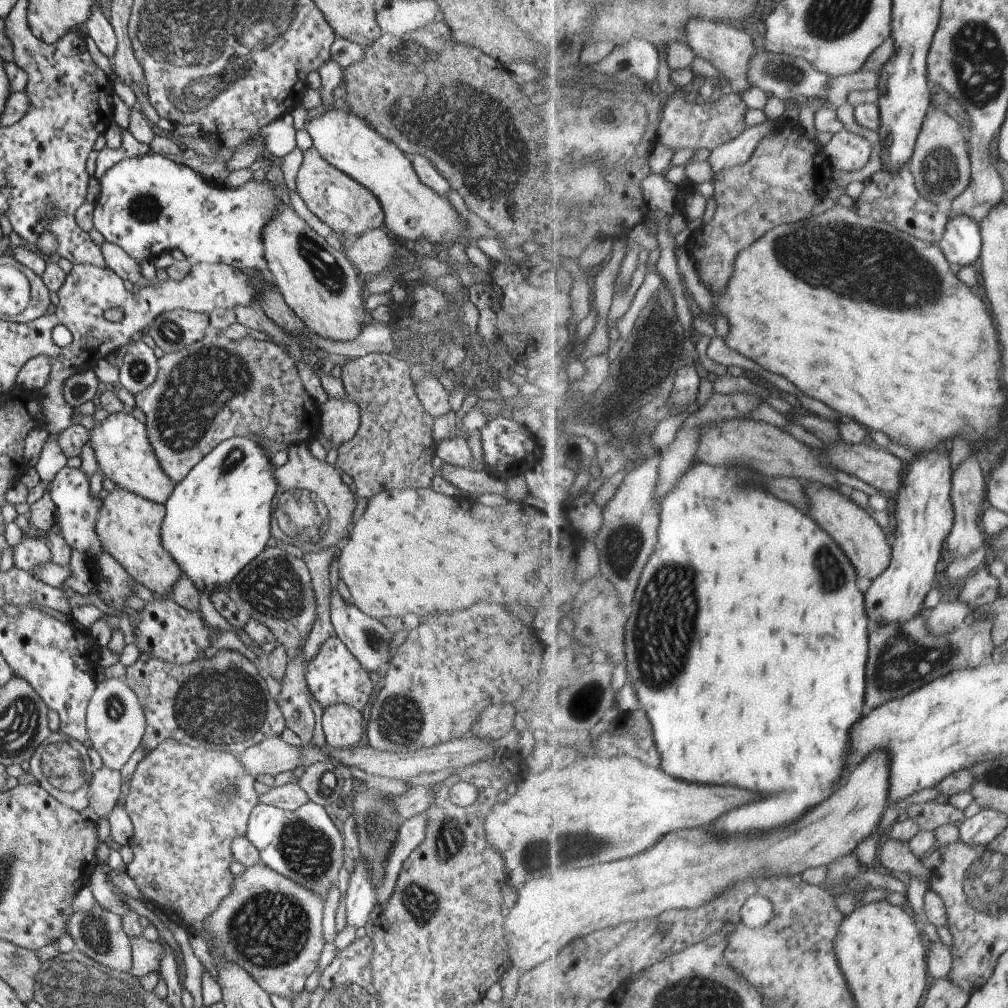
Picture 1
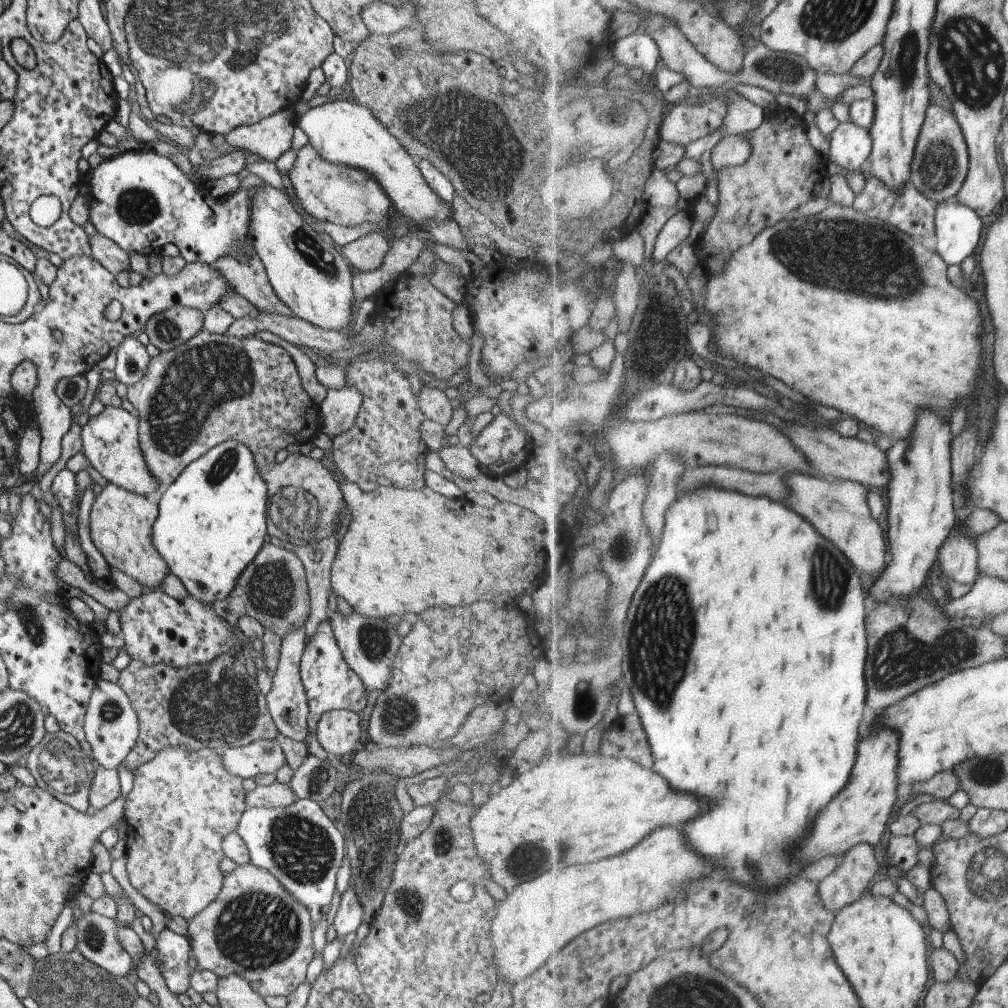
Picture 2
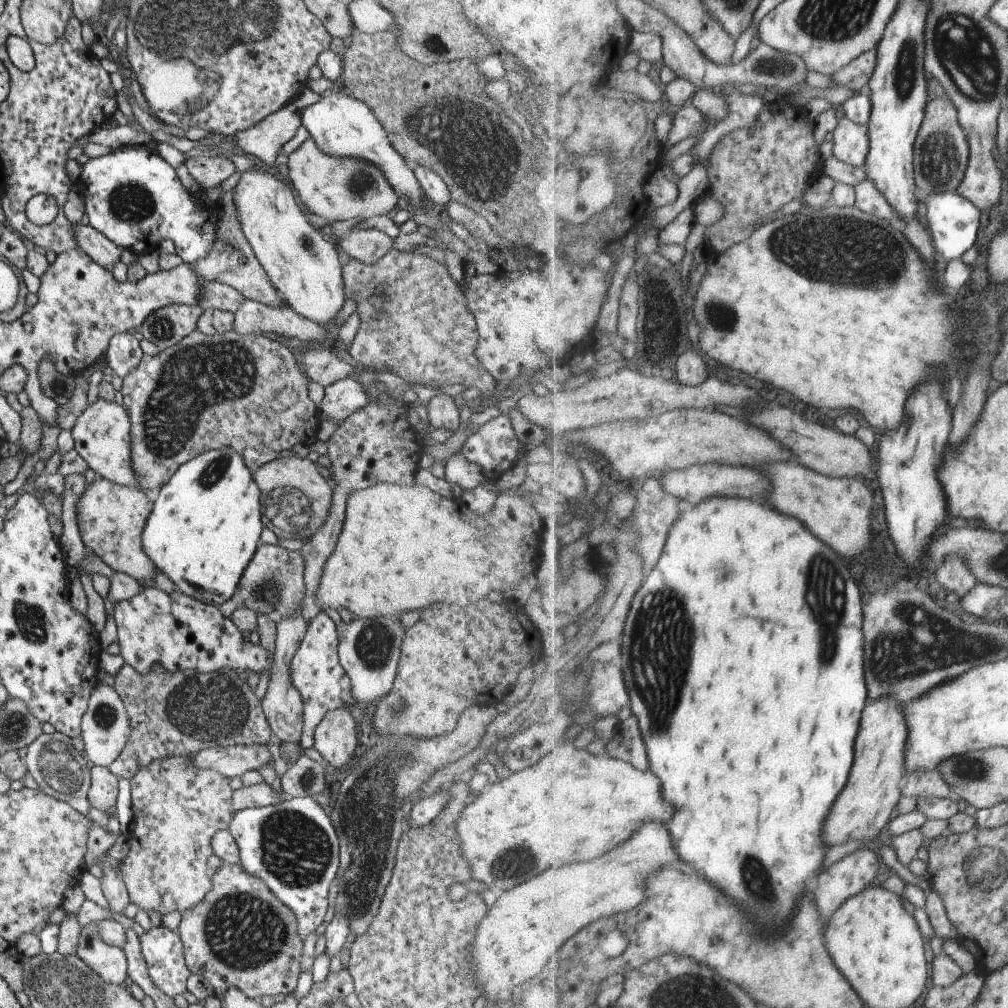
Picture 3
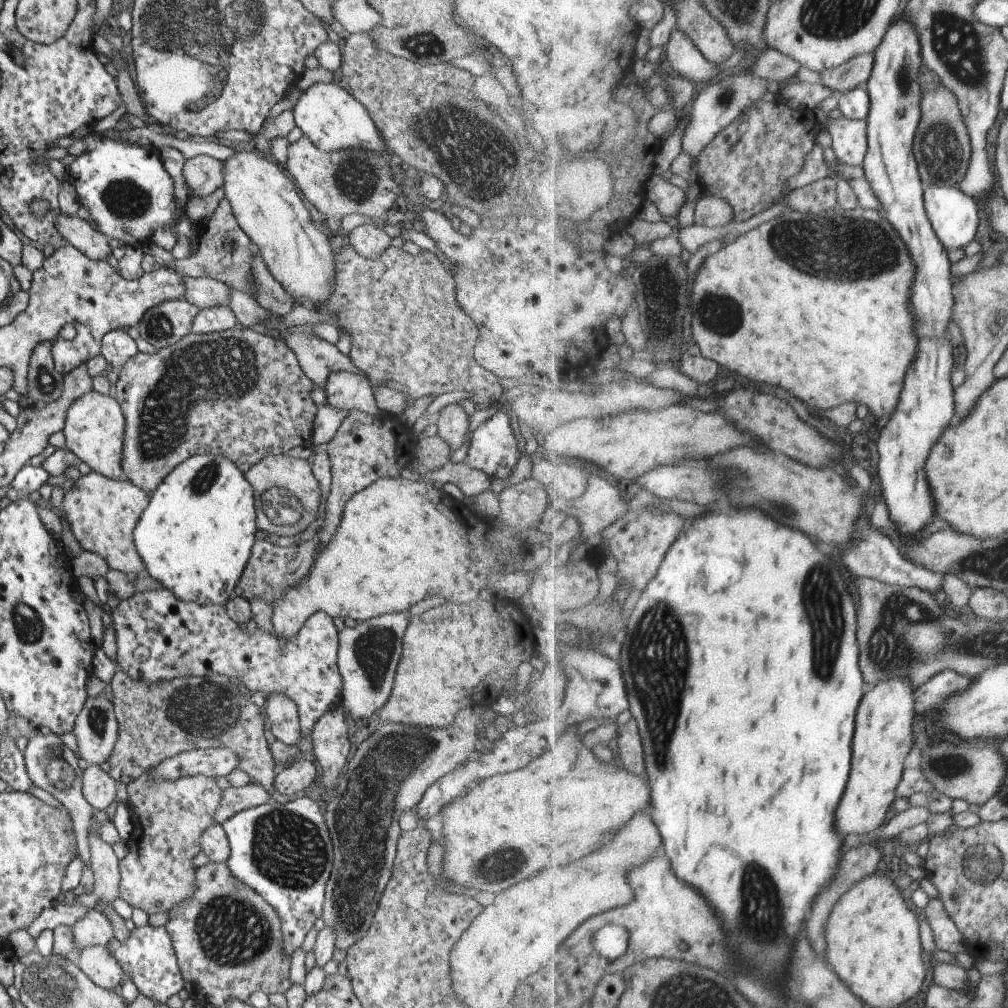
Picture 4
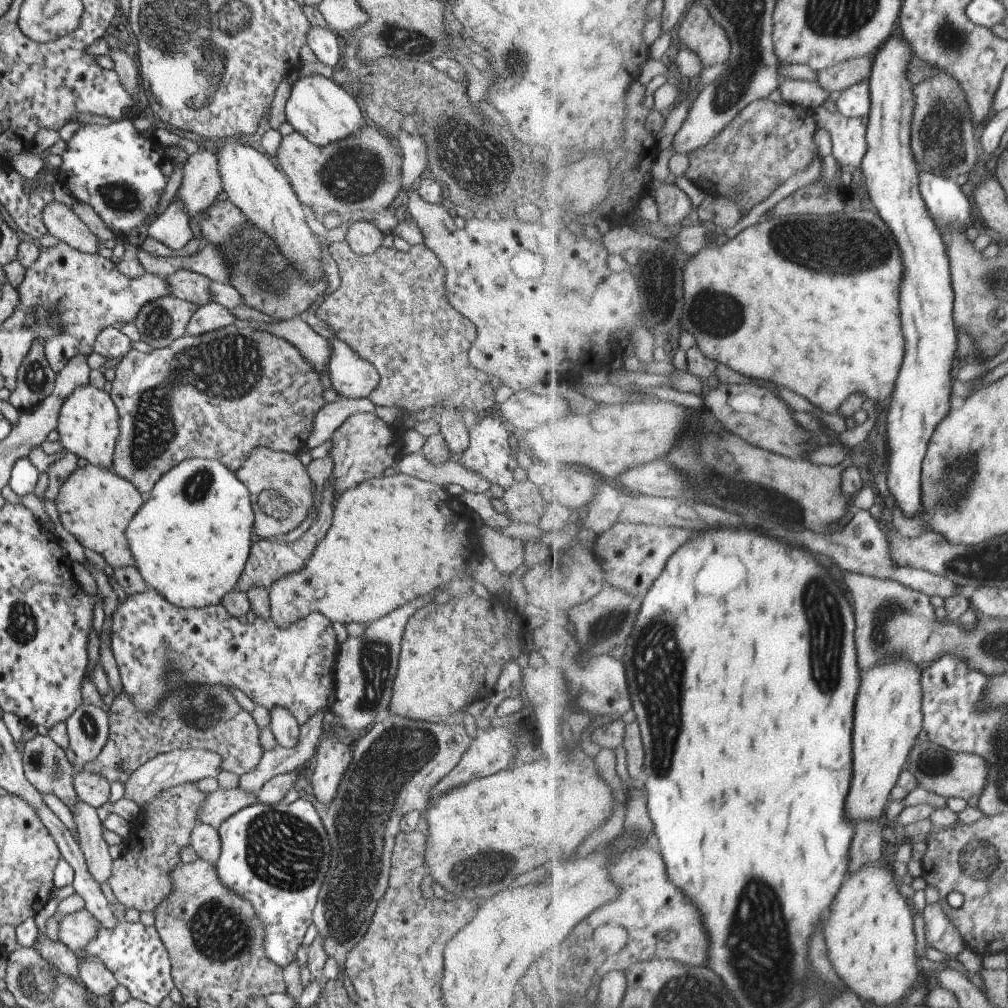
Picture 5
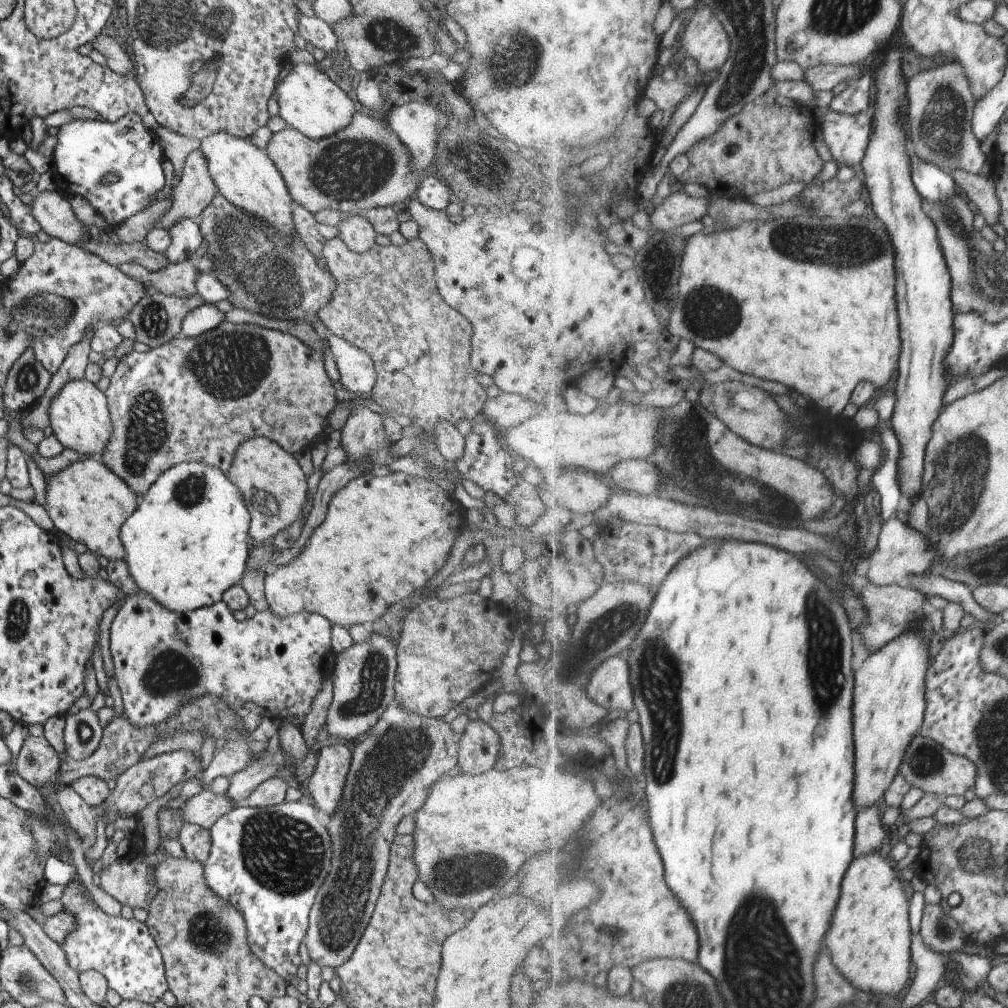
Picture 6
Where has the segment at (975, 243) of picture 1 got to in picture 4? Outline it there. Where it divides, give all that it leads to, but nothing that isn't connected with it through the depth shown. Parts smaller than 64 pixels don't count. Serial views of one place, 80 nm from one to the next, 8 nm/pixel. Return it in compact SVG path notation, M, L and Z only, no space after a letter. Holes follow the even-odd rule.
M948 182L931 184L924 188L924 202L928 210L929 220L932 221L933 229L936 230L937 236L941 238L941 244L945 250L958 256L960 251L975 241L977 228L979 228L979 204L971 196L963 192L958 183Z

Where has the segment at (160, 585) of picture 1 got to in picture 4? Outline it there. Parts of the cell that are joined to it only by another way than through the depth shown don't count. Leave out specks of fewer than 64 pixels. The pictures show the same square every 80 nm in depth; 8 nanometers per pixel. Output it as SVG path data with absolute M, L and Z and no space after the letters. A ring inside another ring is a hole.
M91 472L79 476L73 480L69 490L63 494L63 500L59 510L64 513L63 518L69 526L71 534L83 551L97 554L107 564L108 569L112 569L127 575L144 574L141 558L137 556L131 538L131 532L135 528L135 522L139 520L141 512L148 504L148 497L139 488L124 478L106 478L99 472Z

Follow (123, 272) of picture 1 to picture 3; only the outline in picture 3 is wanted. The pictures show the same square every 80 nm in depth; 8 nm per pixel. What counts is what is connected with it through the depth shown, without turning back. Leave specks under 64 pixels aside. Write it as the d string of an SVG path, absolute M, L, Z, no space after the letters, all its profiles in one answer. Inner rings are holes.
M76 223L71 224L71 226L73 226L73 238L77 242L77 249L85 252L97 265L111 271L119 261L119 248L90 225L81 226L81 224Z

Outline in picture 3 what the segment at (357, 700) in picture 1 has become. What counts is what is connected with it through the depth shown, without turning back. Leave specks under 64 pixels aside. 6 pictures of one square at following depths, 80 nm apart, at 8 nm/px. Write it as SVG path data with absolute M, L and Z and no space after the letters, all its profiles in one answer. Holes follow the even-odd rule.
M324 611L319 612L309 624L306 624L305 634L289 664L289 680L301 698L302 730L298 744L302 748L313 747L313 730L327 712L335 708L348 708L354 713L358 712L358 706L349 692L349 678L337 662L336 626Z

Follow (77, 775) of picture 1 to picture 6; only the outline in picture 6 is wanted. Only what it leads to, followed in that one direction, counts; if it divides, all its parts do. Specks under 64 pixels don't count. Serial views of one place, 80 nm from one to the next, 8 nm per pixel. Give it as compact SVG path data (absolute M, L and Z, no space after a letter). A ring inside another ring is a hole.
M28 735L19 748L15 770L23 780L39 789L56 782L56 774L64 756L60 756L45 737Z

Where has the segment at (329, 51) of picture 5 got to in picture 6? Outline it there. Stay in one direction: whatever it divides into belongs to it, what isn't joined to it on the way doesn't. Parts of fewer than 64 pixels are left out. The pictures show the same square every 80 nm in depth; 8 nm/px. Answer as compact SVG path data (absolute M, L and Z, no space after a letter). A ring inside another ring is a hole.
M298 12L298 34L307 42L307 47L315 53L325 67L331 67L331 52L337 46L333 29L320 18L306 17Z

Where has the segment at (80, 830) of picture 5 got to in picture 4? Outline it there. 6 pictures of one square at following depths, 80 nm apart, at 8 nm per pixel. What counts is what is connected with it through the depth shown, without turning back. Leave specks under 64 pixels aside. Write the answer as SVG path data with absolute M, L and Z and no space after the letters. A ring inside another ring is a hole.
M91 814L87 826L87 845L89 849L90 871L94 884L93 898L103 898L112 904L119 897L118 860L113 854L111 845L106 844L99 836L99 822Z

